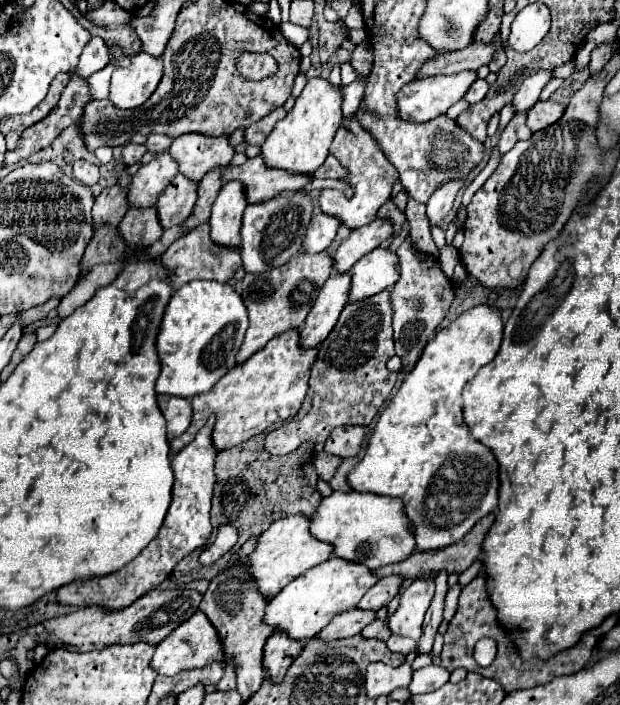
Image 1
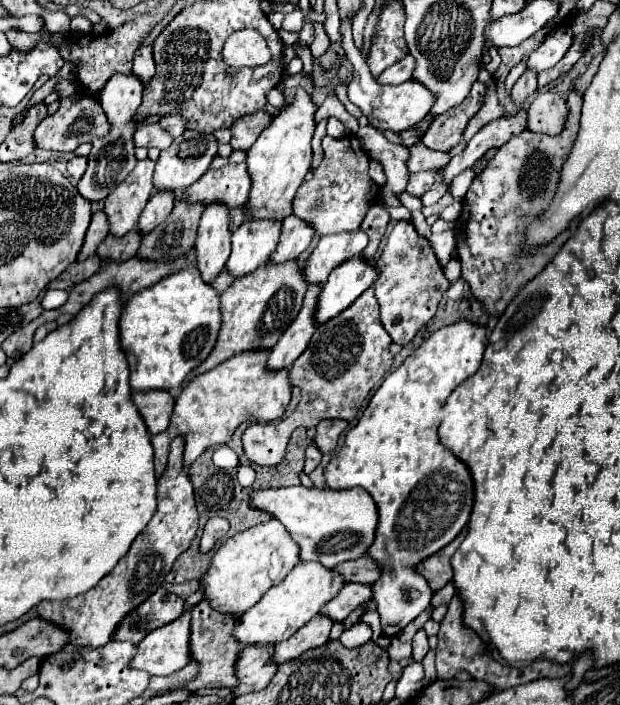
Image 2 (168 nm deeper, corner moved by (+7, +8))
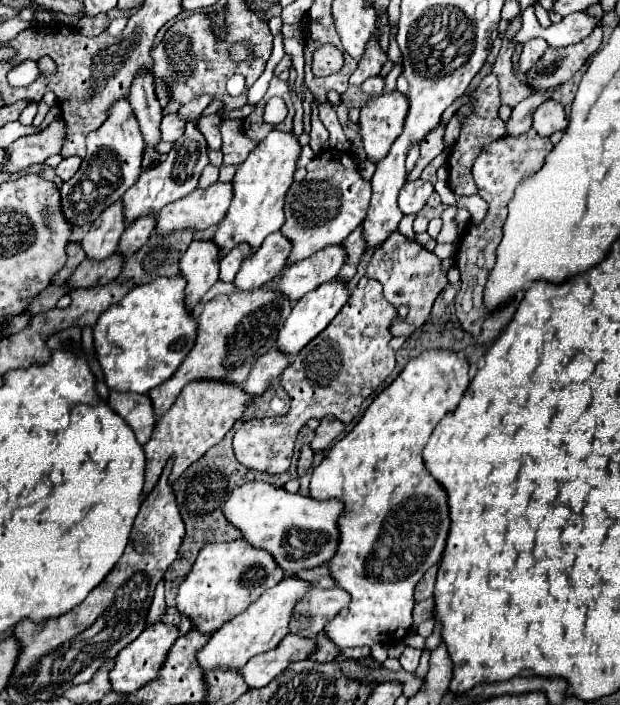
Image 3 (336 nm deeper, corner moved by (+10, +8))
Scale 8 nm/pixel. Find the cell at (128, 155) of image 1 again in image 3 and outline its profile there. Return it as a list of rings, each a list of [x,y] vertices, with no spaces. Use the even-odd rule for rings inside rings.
[[[178,113],[164,115],[162,119],[162,141],[176,141],[182,137],[186,121]]]

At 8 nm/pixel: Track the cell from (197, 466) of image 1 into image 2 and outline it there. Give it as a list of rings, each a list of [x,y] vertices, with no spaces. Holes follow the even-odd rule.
[[[179,435],[171,441],[169,467],[165,469],[157,485],[157,501],[159,501],[157,513],[153,515],[145,531],[141,531],[141,537],[133,541],[133,549],[129,549],[125,561],[119,561],[113,573],[107,573],[89,593],[81,593],[65,601],[41,601],[37,605],[39,617],[53,621],[71,631],[73,645],[101,647],[109,643],[113,629],[119,625],[121,617],[125,617],[129,609],[141,605],[141,601],[145,601],[153,591],[161,587],[165,575],[171,571],[173,561],[191,545],[197,533],[199,513],[195,505],[193,485],[187,467],[183,465],[183,449],[185,449],[185,437]]]

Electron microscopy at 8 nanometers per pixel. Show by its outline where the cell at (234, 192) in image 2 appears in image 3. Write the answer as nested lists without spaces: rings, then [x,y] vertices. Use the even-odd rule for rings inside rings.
[[[216,181],[208,189],[196,189],[190,197],[176,201],[174,205],[166,205],[162,213],[156,215],[156,233],[168,235],[174,231],[194,229],[204,231],[216,225],[230,205],[232,183]]]

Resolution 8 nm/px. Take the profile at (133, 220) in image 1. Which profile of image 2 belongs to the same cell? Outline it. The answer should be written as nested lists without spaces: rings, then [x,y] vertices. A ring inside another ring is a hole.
[[[133,229],[123,237],[107,235],[103,239],[103,243],[97,247],[97,255],[101,259],[111,259],[111,261],[127,261],[129,257],[137,255],[137,249],[141,245],[141,237],[143,235],[139,233],[139,229]]]

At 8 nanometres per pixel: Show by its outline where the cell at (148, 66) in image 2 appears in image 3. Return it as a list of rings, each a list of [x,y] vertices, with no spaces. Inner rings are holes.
[[[138,73],[134,85],[130,89],[130,107],[140,123],[140,131],[146,141],[144,163],[142,167],[148,169],[158,163],[160,153],[156,145],[160,143],[160,121],[162,121],[162,107],[154,95],[154,79],[150,73]]]

